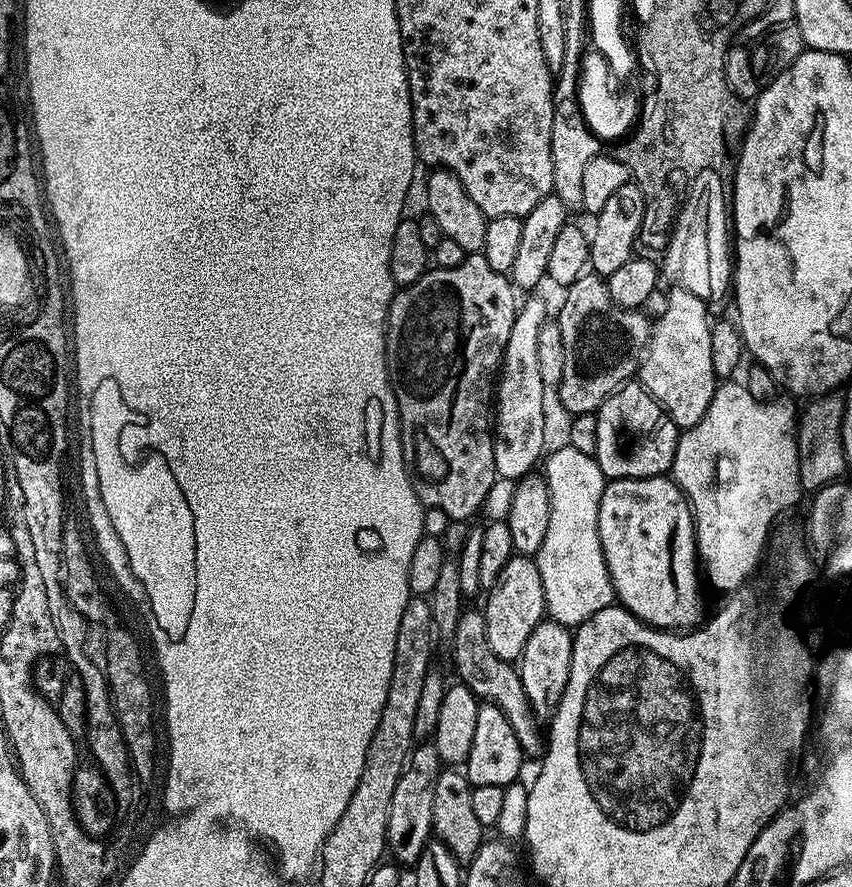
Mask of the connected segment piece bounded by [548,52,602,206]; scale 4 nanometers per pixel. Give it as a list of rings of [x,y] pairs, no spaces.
[[[565,52],[563,66],[558,73],[556,82],[557,89],[569,92],[570,98],[557,99],[548,130],[553,139],[553,149],[550,152],[552,161],[553,193],[560,197],[566,206],[572,203],[578,204],[582,200],[582,176],[586,164],[601,153],[602,142],[594,132],[589,129],[580,109],[577,95],[579,88],[579,77],[572,72],[572,52]]]

